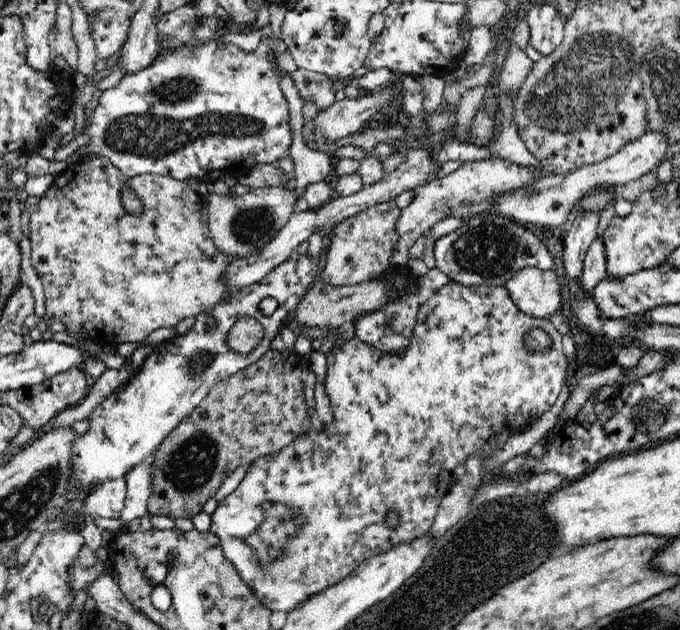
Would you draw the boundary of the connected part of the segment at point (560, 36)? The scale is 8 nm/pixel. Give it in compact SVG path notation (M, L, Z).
M554 2L536 3L523 14L529 26L529 46L542 57L550 56L565 38L565 22Z

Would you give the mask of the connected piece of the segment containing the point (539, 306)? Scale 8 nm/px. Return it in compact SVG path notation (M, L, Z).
M526 266L515 271L504 284L510 299L525 315L547 318L562 306L556 273Z

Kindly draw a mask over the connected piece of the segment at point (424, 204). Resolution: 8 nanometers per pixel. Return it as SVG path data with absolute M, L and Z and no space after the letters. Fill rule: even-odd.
M488 158L481 161L465 161L448 176L414 188L414 200L400 210L396 220L396 244L392 246L391 262L406 265L409 261L410 247L438 220L456 216L461 219L471 218L490 211L490 200L496 194L502 194L513 189L520 189L541 179L541 174L535 174L528 167L520 167L508 159Z

